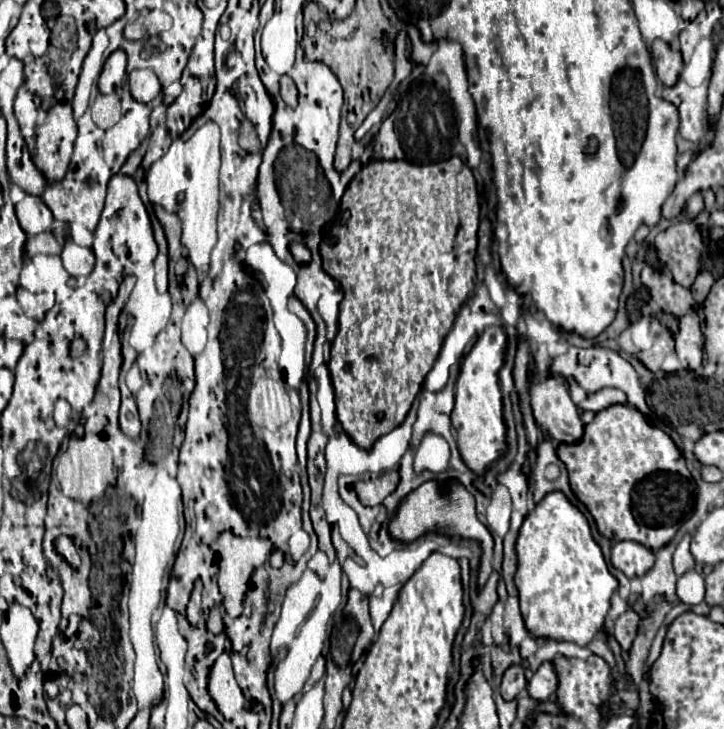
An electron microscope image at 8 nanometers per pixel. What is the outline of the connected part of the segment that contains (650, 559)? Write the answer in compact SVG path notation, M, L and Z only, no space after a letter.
M621 541L615 543L611 551L611 563L615 569L623 571L629 579L645 575L653 563L655 563L655 553L635 541Z

